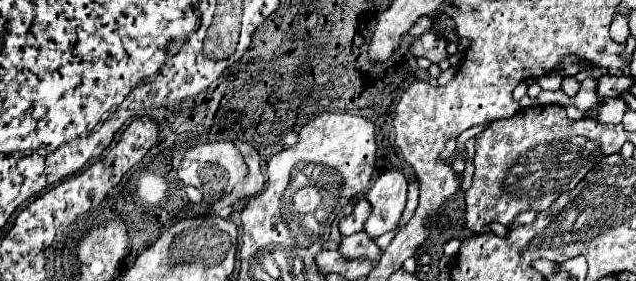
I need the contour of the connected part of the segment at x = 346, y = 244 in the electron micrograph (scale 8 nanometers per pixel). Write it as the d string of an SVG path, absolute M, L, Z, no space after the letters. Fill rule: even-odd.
M352 234L352 236L342 236L338 250L346 256L346 258L358 258L358 256L366 256L368 260L374 260L374 264L380 258L380 248L364 234Z

